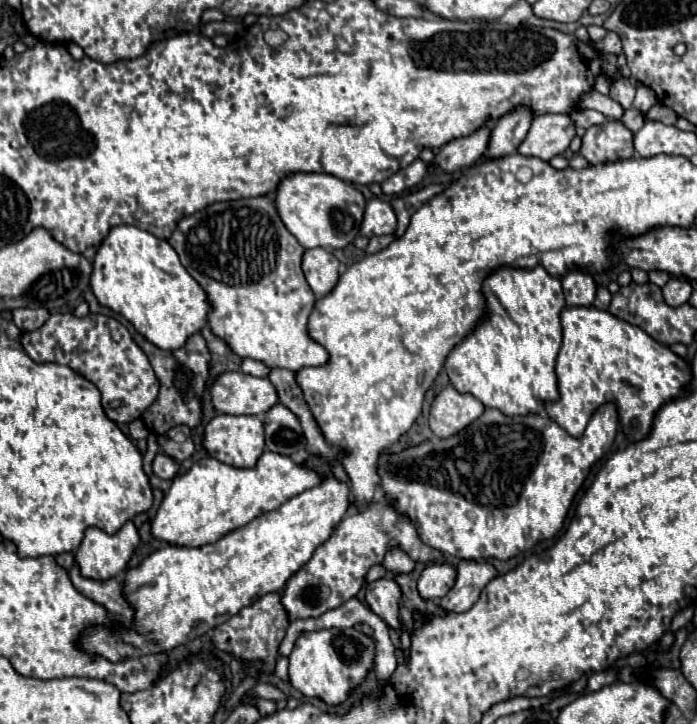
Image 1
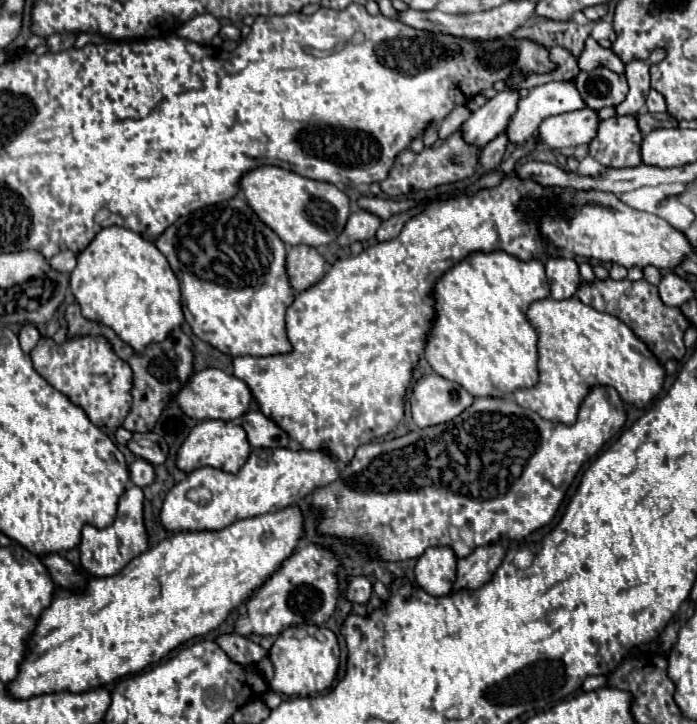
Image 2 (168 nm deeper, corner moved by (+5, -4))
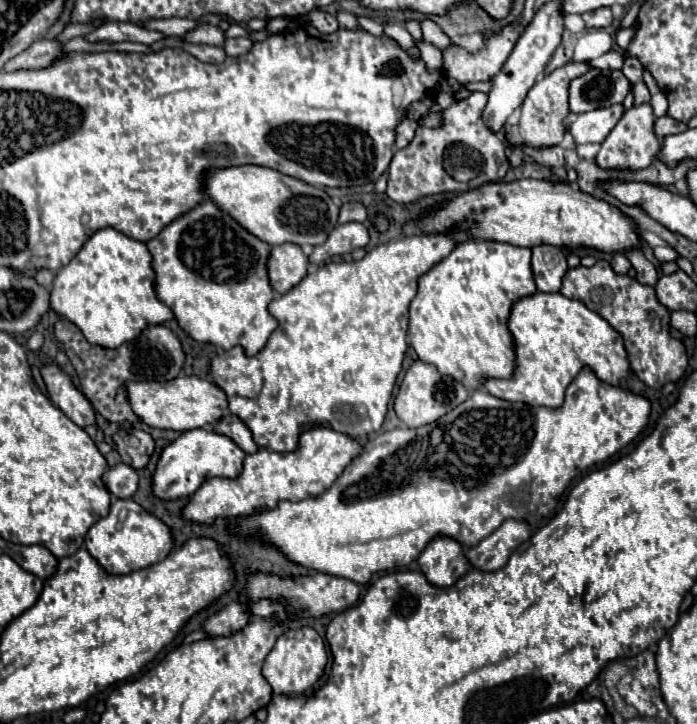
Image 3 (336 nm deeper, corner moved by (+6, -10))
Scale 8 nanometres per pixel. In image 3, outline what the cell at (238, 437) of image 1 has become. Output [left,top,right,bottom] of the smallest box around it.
[153,428,245,500]

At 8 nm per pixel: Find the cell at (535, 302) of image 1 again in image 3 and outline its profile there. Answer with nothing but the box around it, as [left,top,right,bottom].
[409,240,569,390]

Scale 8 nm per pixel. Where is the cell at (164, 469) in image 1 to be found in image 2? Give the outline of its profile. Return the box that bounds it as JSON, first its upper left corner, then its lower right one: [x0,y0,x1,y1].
[128,458,154,488]

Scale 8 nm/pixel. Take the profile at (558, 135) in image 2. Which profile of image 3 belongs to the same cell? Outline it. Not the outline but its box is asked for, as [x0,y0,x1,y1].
[569,104,623,146]

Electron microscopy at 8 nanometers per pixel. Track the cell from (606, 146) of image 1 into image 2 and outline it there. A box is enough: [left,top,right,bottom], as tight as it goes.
[590,114,642,168]

